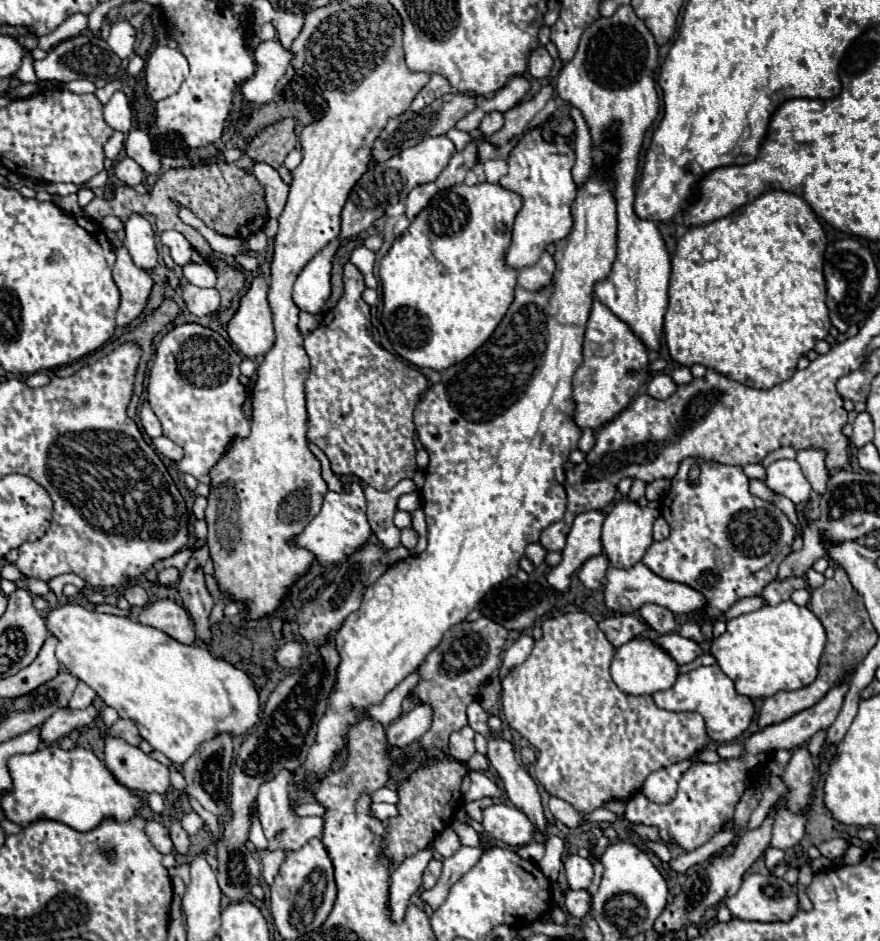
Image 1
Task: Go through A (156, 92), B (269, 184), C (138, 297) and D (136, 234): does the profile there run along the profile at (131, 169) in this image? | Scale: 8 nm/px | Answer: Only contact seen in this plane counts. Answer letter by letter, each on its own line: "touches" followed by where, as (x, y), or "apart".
A: apart
B: apart
C: apart
D: apart

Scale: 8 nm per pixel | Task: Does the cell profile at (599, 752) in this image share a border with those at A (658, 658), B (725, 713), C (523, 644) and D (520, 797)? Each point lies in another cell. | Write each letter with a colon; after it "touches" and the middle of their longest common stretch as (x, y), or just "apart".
A: touches (616, 684)
B: touches (684, 711)
C: touches (522, 662)
D: touches (535, 779)

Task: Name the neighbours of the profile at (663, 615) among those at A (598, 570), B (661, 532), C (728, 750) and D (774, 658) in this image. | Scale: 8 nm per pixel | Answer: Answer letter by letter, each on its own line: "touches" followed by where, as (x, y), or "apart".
A: apart
B: apart
C: apart
D: apart

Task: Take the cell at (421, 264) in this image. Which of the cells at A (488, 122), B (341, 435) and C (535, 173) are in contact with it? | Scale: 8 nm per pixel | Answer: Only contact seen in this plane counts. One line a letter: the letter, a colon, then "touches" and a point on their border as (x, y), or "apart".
A: apart
B: touches (407, 361)
C: touches (513, 224)

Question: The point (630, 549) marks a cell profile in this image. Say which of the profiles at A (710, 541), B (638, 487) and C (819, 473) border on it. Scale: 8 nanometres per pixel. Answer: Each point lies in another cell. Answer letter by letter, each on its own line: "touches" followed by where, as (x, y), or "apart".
A: touches (646, 551)
B: touches (629, 501)
C: apart

